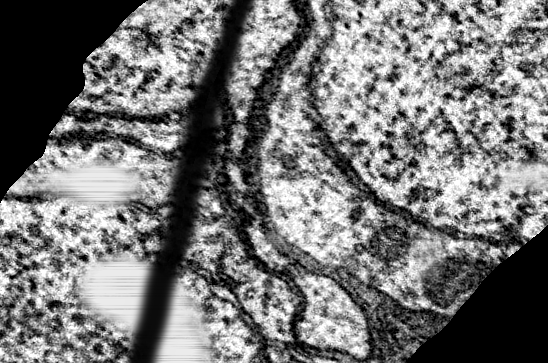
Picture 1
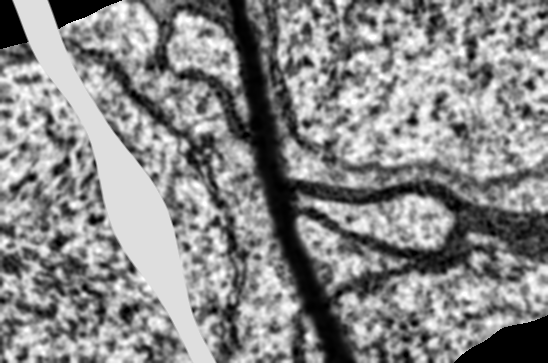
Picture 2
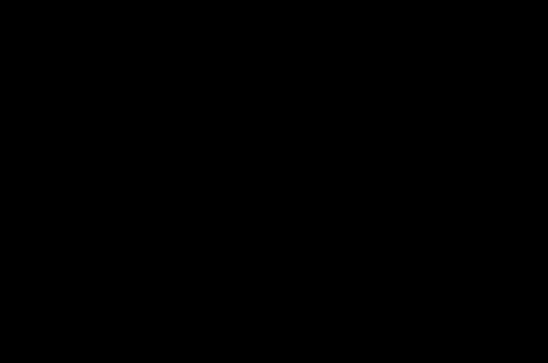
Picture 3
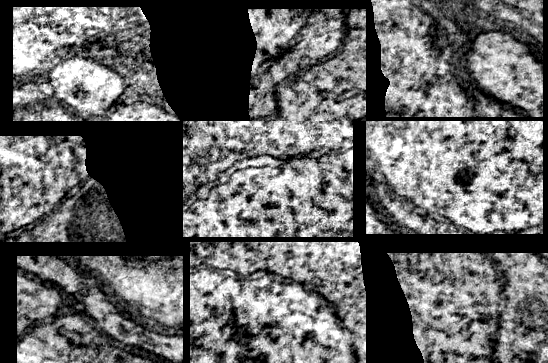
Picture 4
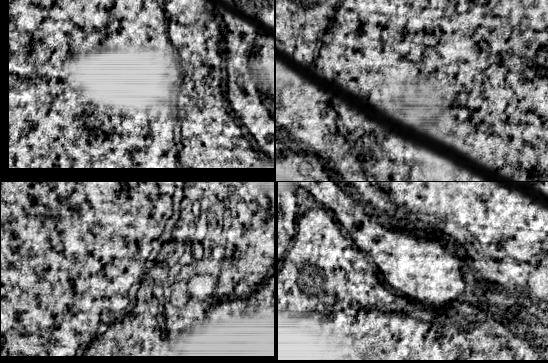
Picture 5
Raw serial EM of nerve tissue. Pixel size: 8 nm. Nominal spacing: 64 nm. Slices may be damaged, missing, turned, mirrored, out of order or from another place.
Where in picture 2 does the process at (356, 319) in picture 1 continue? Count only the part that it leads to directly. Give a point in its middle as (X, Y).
(197, 44)

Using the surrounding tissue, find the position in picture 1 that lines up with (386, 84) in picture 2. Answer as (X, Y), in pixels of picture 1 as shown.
(394, 97)

